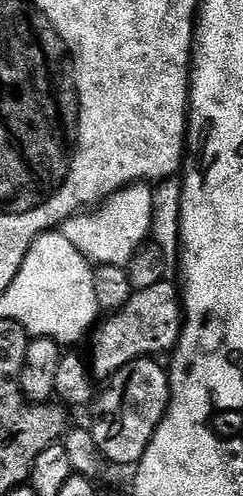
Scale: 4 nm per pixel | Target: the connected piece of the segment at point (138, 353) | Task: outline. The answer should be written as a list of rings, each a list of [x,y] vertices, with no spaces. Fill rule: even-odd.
[[[163,280],[152,284],[143,290],[135,289],[127,302],[113,311],[109,316],[103,317],[95,325],[92,331],[90,342],[90,354],[88,353],[88,365],[98,380],[109,380],[113,378],[120,368],[132,364],[137,358],[149,358],[151,356],[169,355],[174,347],[178,345],[178,337],[182,335],[182,320],[184,317],[184,302],[180,297],[180,290],[170,283],[170,280]]]

